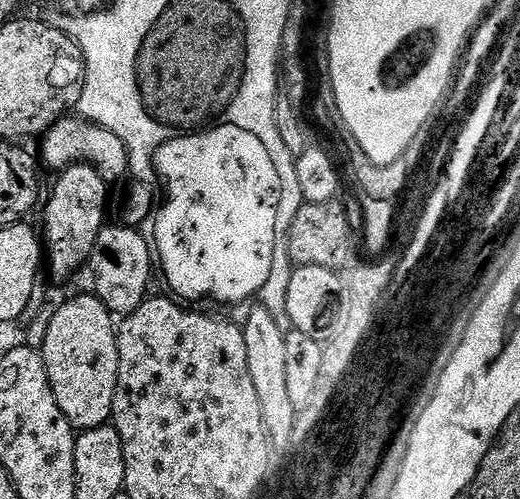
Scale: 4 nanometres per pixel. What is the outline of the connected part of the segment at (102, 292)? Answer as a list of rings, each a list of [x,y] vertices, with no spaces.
[[[104,225],[100,229],[100,233],[96,237],[96,245],[92,249],[88,260],[89,270],[94,270],[94,287],[93,294],[98,296],[100,302],[110,310],[110,314],[115,317],[125,317],[136,313],[136,309],[148,297],[146,286],[150,283],[150,259],[152,263],[152,247],[141,234],[141,230],[128,227],[125,225],[117,225],[118,227],[110,227]]]

